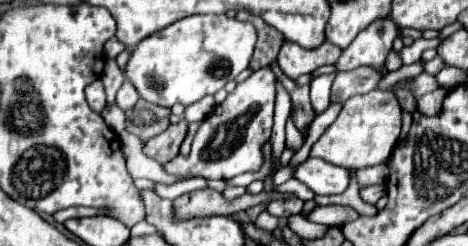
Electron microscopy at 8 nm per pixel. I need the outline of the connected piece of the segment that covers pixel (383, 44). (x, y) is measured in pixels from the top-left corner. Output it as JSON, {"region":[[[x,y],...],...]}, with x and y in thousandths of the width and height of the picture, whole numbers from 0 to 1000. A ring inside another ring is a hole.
{"region":[[[825,73],[825,81],[803,81],[791,98],[791,114],[774,122],[761,163],[731,211],[722,236],[718,293],[739,293],[756,285],[769,268],[791,268],[812,293],[812,309],[825,309],[821,244],[829,211],[838,203],[838,171],[846,154],[846,98]]]}

